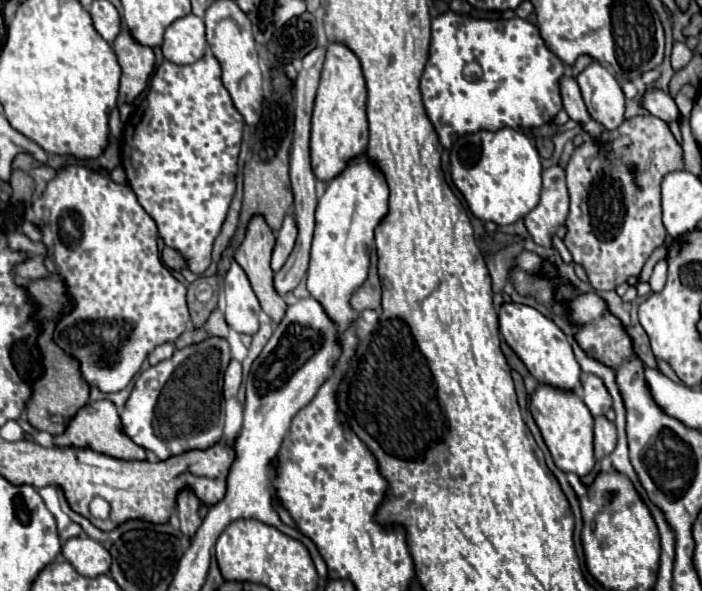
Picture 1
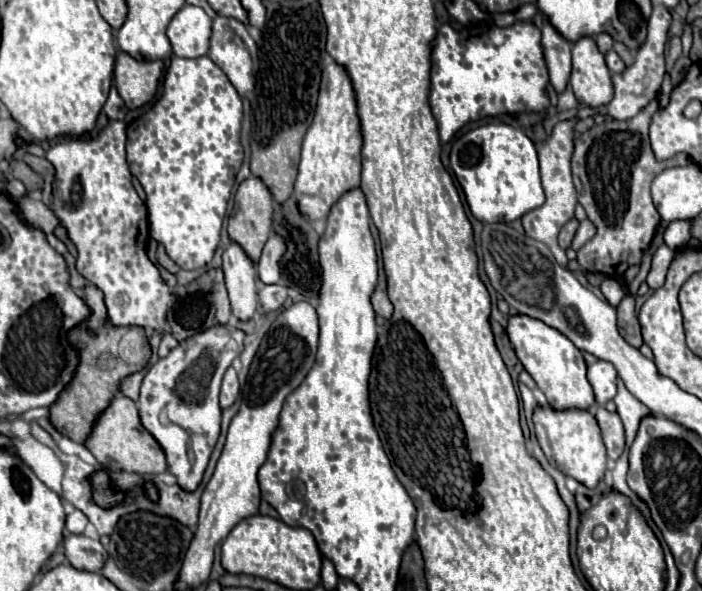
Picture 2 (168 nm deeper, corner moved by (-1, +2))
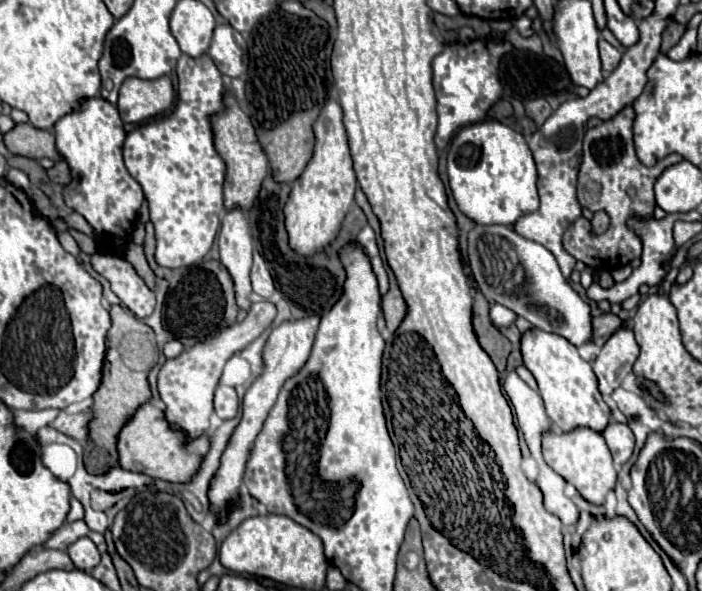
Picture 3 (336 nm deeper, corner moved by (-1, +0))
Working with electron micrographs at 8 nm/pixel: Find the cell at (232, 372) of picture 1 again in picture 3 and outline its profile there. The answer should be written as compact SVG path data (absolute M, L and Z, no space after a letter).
M219 386L215 390L215 402L213 404L215 404L215 414L221 420L235 418L239 412L239 398L237 398L235 388L231 388L231 386Z

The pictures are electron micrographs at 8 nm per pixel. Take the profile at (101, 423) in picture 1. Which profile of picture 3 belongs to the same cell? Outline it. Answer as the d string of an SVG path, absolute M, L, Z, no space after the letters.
M157 400L157 404L149 404L149 402L143 404L137 410L137 414L123 426L123 430L119 432L119 442L117 442L119 464L125 470L141 472L151 478L187 484L199 472L203 456L211 448L211 442L209 442L207 434L189 438L183 430L173 428L165 420L165 405L162 401L161 404L163 404L163 408L159 406L159 400Z

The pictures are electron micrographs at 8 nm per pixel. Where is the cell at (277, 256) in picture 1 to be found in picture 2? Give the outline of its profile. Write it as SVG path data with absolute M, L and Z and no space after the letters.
M273 236L267 240L257 272L259 272L259 280L265 284L275 284L281 278L281 252L285 252L285 240L281 240L281 236Z

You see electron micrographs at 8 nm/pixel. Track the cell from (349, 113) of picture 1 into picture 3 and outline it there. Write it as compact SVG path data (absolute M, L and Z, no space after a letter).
M335 100L323 108L319 118L315 120L315 154L303 174L291 184L291 194L283 208L285 214L285 230L289 236L289 246L297 254L319 254L329 246L353 204L353 194L357 188L357 178L353 170L353 160L349 154L347 134L343 128L343 112Z

